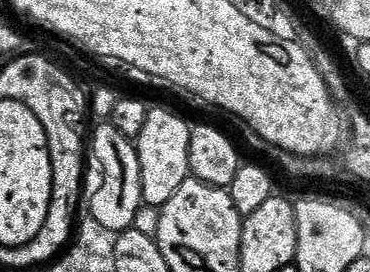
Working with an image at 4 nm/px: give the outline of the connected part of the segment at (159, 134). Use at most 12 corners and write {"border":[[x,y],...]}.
{"border":[[154,106],[136,139],[142,200],[161,208],[191,177],[190,131]]}

